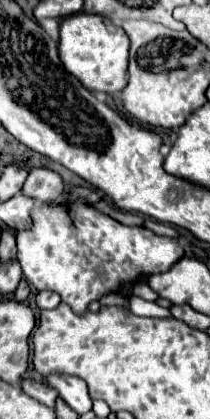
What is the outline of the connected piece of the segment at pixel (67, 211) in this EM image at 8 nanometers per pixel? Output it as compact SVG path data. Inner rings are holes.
M60 199L58 203L36 205L32 211L32 219L34 219L32 229L16 233L18 261L22 267L22 273L30 283L34 283L38 291L48 289L58 293L62 301L68 303L76 313L84 313L90 301L100 299L104 293L118 291L122 281L136 281L140 273L154 275L154 273L168 271L180 257L184 257L184 249L180 247L178 239L160 237L146 227L122 225L116 219L92 209L84 201L64 203Z

